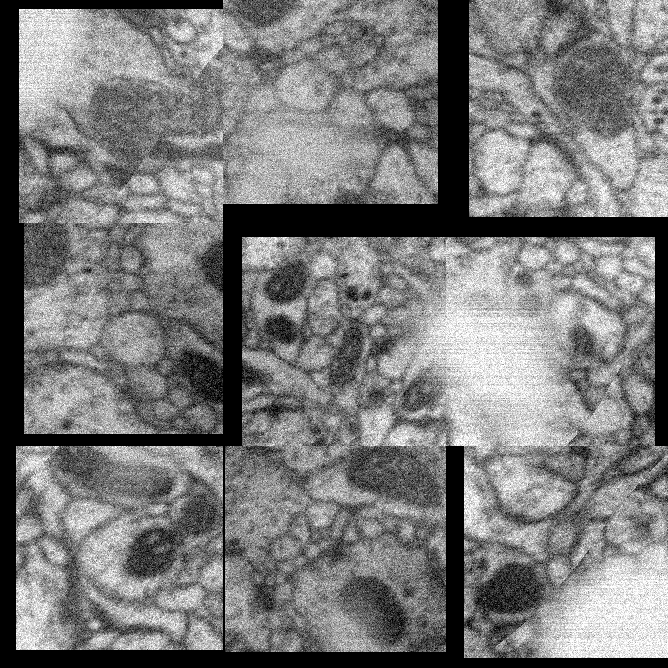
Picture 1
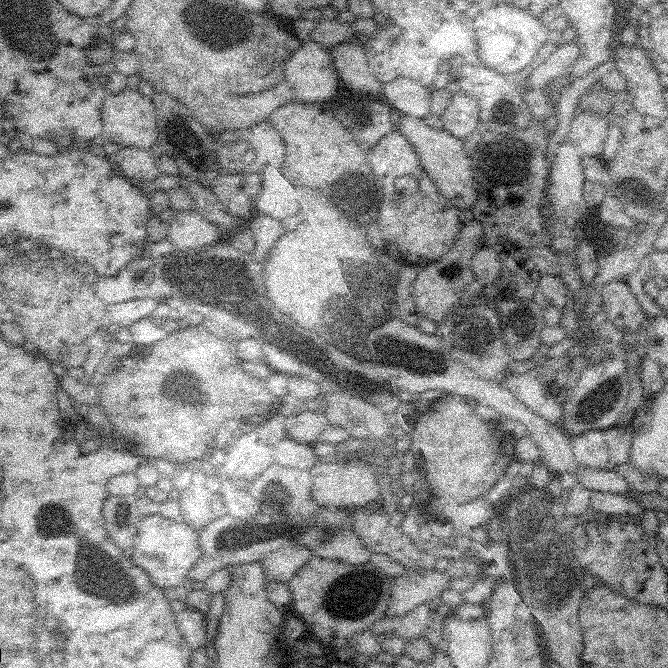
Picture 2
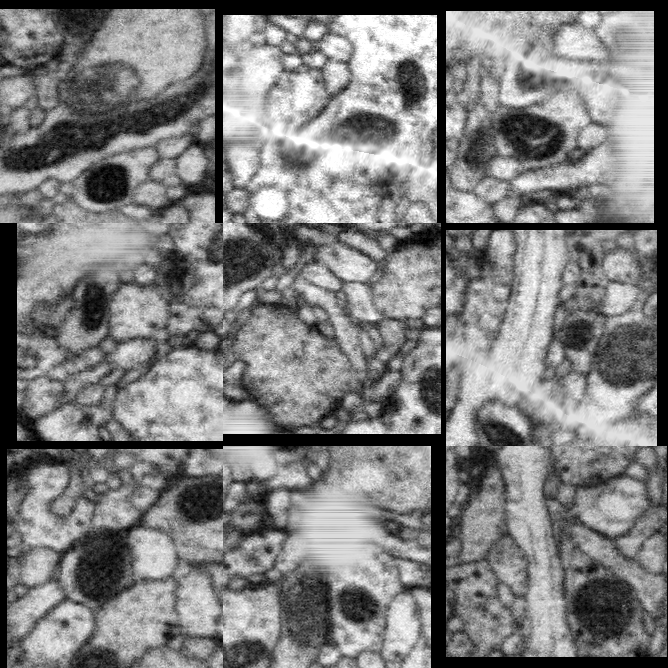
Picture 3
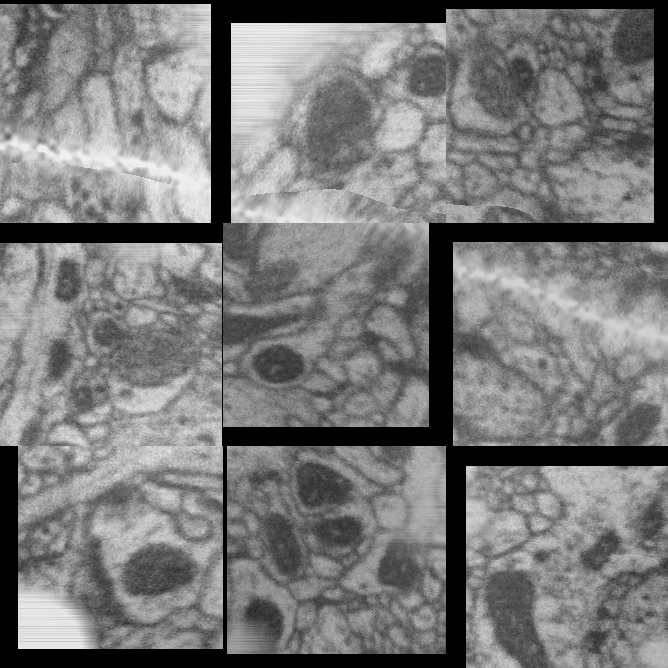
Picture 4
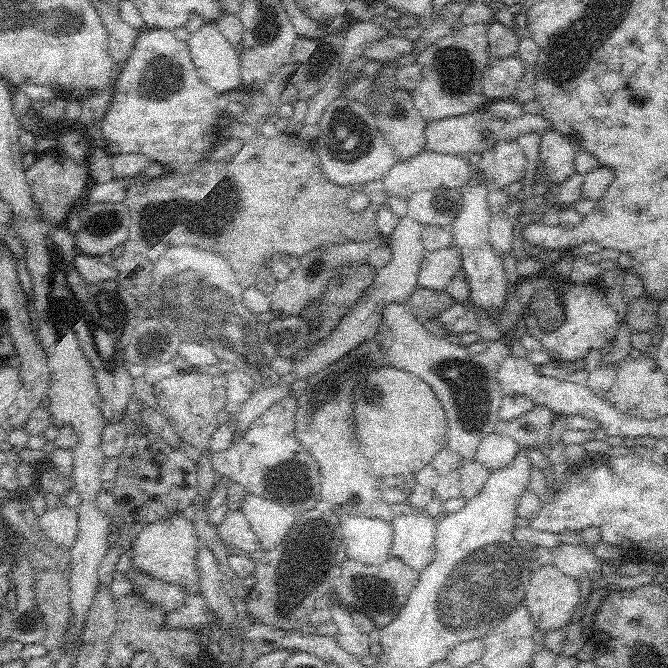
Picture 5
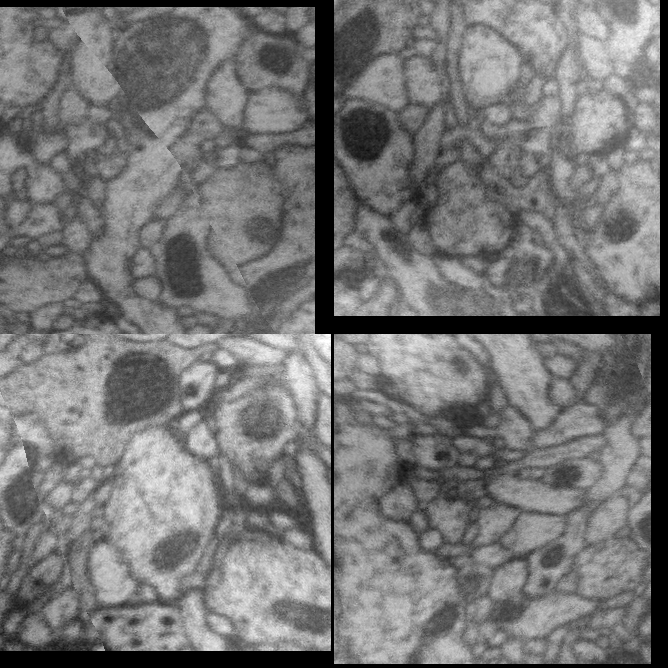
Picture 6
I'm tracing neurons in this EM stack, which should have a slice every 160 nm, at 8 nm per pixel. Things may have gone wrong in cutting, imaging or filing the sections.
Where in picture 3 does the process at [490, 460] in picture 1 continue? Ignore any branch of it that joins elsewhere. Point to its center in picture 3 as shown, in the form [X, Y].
[612, 508]

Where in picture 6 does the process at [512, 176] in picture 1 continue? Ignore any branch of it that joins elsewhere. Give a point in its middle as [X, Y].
[112, 581]

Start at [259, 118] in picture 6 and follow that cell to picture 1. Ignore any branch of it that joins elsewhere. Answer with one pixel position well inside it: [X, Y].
[302, 85]

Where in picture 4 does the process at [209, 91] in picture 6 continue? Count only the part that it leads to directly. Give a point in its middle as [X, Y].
[445, 149]

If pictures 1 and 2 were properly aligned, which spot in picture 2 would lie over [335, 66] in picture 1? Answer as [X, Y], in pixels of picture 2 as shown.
[352, 46]

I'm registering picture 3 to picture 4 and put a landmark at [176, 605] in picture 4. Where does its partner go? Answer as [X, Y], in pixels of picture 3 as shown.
[365, 634]

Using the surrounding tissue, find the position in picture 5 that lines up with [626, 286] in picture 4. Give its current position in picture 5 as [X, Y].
[629, 416]

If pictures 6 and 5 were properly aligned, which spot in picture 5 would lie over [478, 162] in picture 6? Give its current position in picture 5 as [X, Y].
[182, 453]

